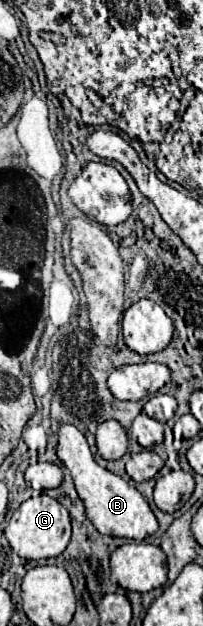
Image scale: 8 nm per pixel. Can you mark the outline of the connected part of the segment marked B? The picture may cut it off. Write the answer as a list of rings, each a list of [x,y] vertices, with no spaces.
[[[61,425],[57,457],[63,461],[63,465],[71,473],[71,477],[75,481],[75,489],[85,505],[87,517],[91,519],[91,523],[95,525],[95,529],[99,533],[113,535],[113,537],[127,537],[133,541],[143,541],[159,529],[157,519],[155,519],[149,503],[145,501],[145,497],[133,485],[123,481],[119,475],[115,475],[95,463],[91,449],[87,445],[87,439],[77,427]]]

